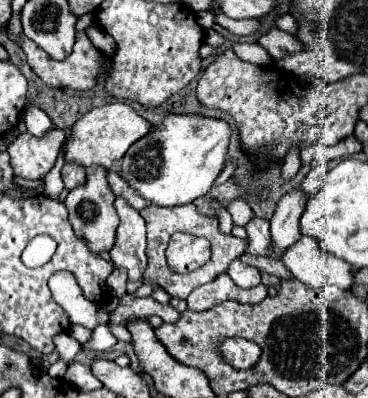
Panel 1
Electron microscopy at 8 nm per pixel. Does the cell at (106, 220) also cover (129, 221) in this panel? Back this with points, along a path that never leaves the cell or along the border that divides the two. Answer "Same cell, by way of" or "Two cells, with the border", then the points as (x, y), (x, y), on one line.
Two cells, with the border (110, 253), (110, 250), (112, 250), (114, 244), (116, 243), (117, 229), (120, 223), (120, 219), (118, 218), (114, 206), (116, 197)

